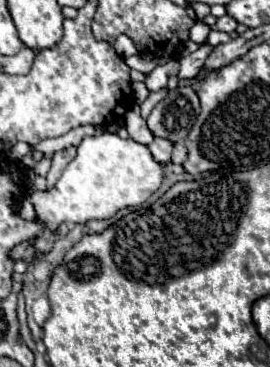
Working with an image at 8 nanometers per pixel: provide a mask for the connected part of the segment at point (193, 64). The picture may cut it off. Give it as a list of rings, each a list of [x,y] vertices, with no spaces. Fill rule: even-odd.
[[[204,44],[200,46],[196,52],[192,52],[188,56],[179,60],[178,78],[180,80],[194,78],[200,74],[200,70],[204,68],[204,60],[210,56],[210,52],[214,52],[214,46]]]

